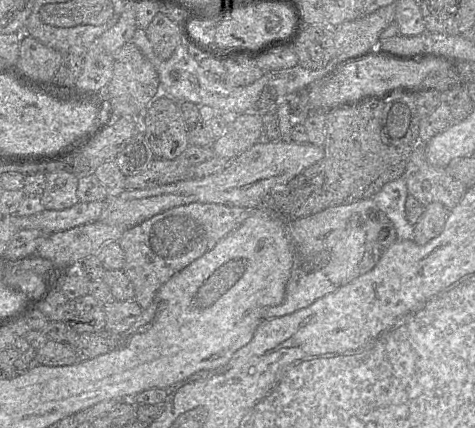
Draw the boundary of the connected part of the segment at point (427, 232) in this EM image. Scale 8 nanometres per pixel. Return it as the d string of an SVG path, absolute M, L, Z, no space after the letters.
M439 202L425 206L424 212L414 225L412 240L418 245L425 245L437 237L443 230L449 210Z

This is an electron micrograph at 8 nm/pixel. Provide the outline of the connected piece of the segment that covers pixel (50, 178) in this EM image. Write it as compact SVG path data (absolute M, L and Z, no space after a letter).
M67 171L48 173L41 201L46 210L63 210L79 202L79 176Z

